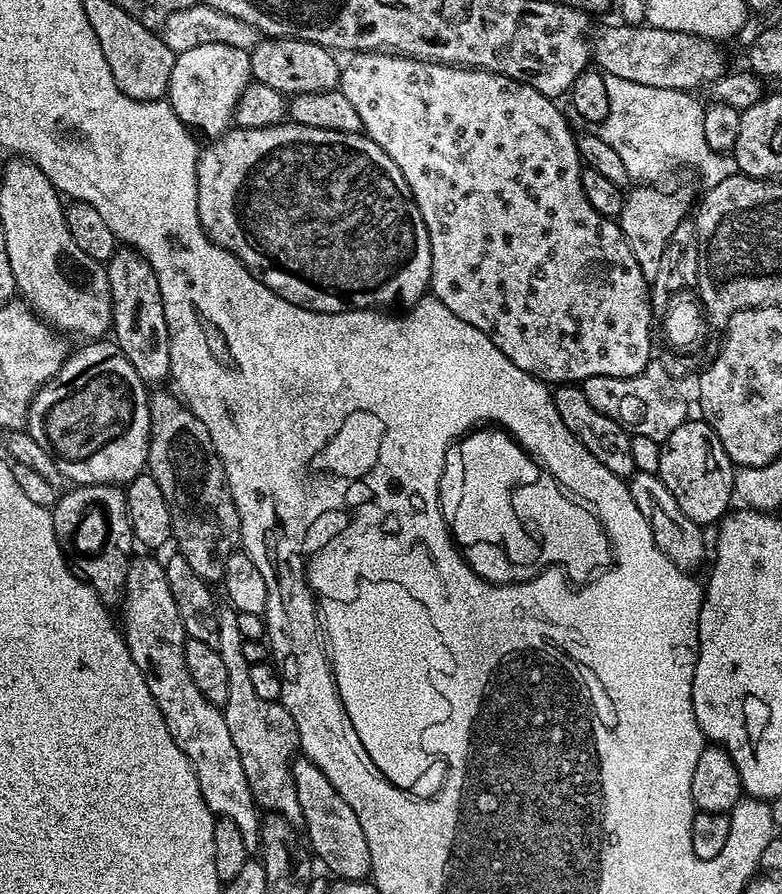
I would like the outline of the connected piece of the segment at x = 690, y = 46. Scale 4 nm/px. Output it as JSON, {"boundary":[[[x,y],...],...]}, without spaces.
{"boundary":[[[619,23],[618,28],[604,28],[595,33],[591,41],[591,59],[598,63],[599,71],[618,75],[639,85],[662,87],[691,93],[696,88],[710,86],[719,76],[725,75],[724,52],[715,40],[694,34],[662,30],[647,26]]]}

